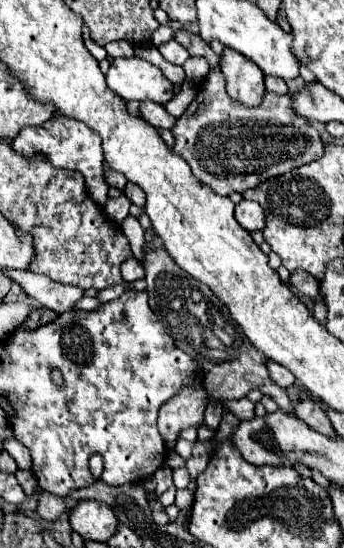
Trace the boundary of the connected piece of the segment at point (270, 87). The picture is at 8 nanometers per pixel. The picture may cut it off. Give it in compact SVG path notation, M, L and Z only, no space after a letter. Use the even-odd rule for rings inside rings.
M266 75L264 77L264 83L266 83L266 91L270 91L270 93L276 93L276 95L286 95L288 93L286 83L282 79L278 79L278 77Z

